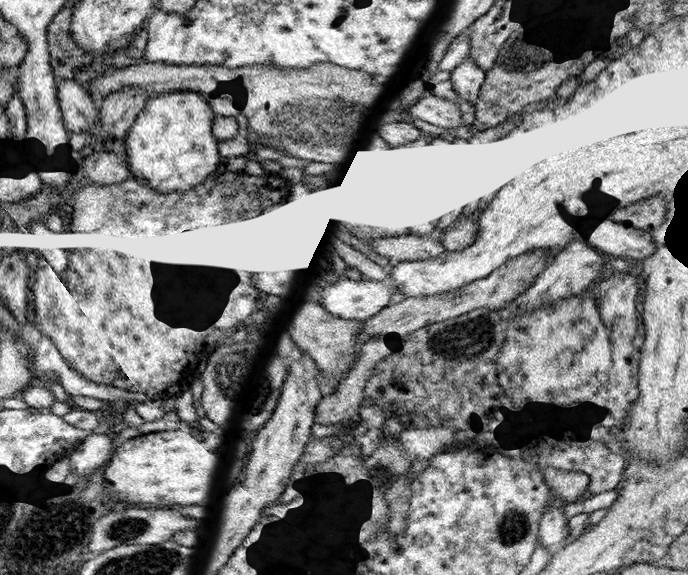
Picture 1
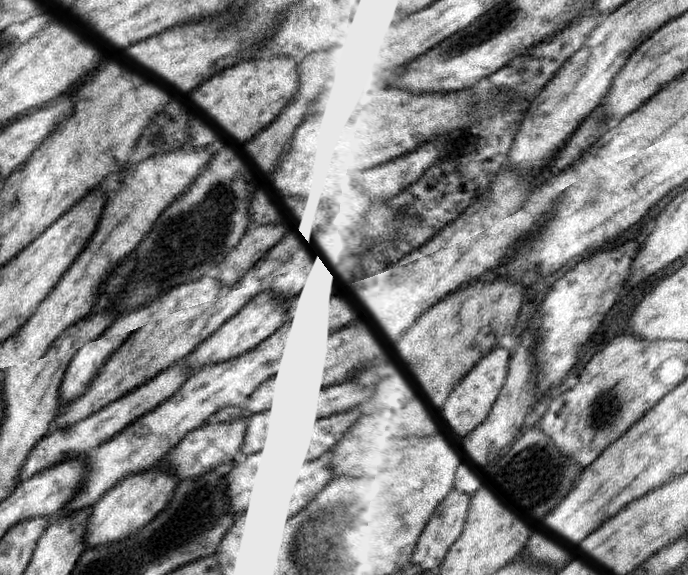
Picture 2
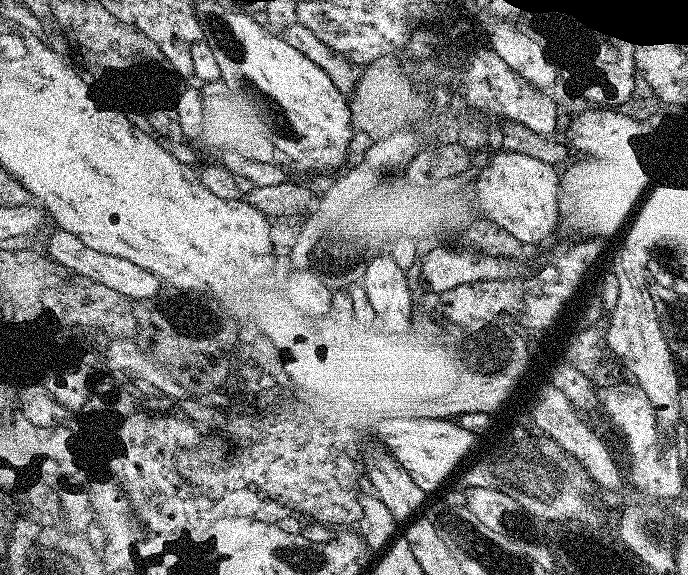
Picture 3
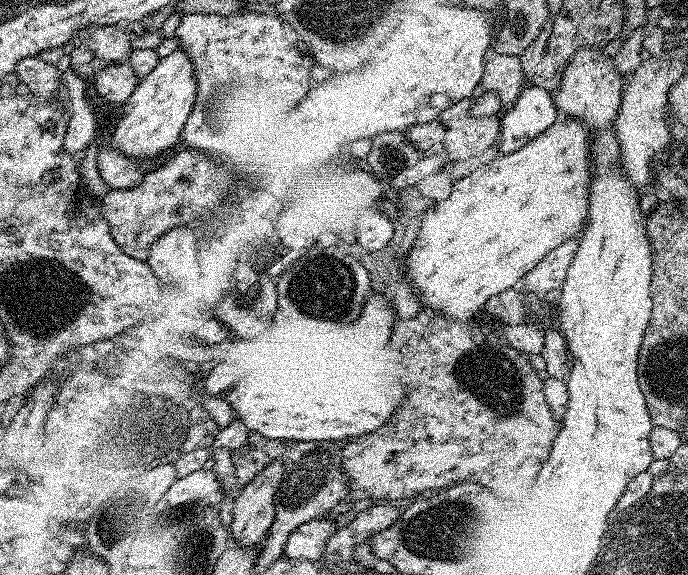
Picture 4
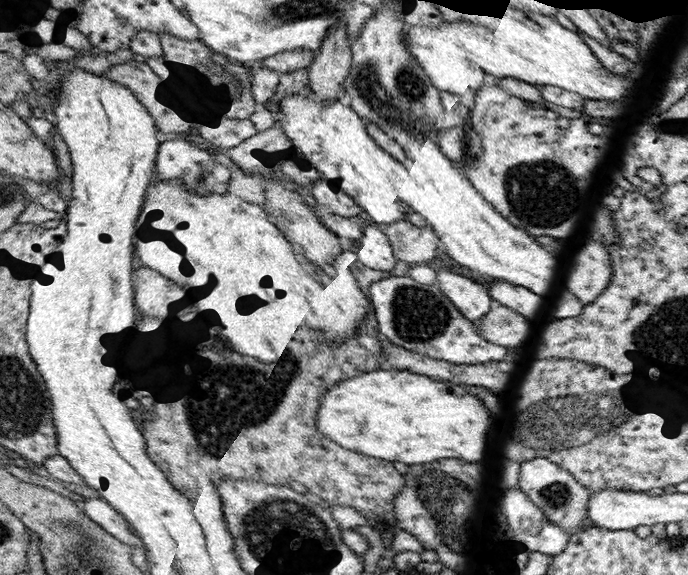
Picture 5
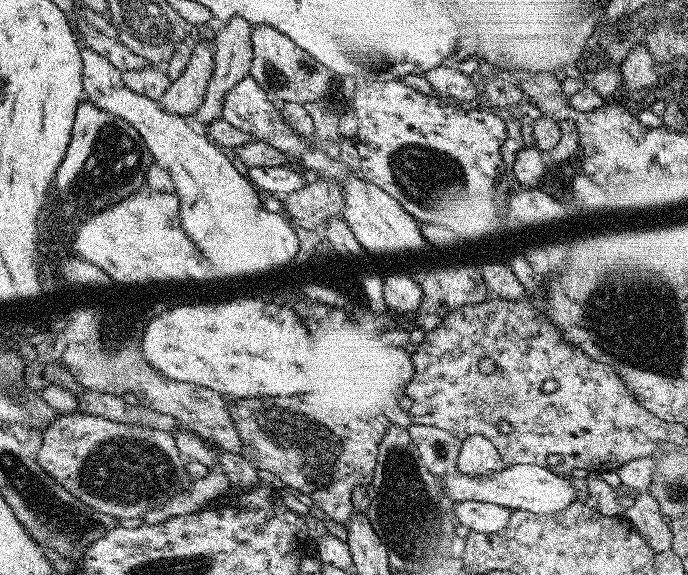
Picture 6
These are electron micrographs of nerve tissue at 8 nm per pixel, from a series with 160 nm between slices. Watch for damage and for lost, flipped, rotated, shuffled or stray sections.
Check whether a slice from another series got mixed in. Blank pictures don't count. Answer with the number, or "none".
2

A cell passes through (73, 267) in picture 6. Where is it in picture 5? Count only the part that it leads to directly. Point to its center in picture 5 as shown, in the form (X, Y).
(160, 298)

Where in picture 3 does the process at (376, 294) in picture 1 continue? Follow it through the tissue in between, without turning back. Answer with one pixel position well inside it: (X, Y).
(306, 293)

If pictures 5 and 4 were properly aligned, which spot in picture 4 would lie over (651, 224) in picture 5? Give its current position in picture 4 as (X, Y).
(53, 185)

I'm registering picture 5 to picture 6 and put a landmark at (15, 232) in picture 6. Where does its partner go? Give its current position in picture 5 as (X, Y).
(103, 255)

